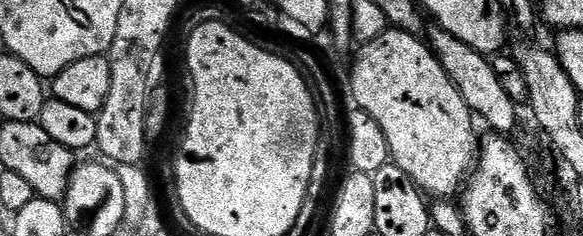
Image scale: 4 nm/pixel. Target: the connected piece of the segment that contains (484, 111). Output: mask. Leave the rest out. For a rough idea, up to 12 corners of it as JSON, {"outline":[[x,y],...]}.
{"outline":[[432,28],[430,48],[461,99],[488,130],[519,121],[494,64]]}

